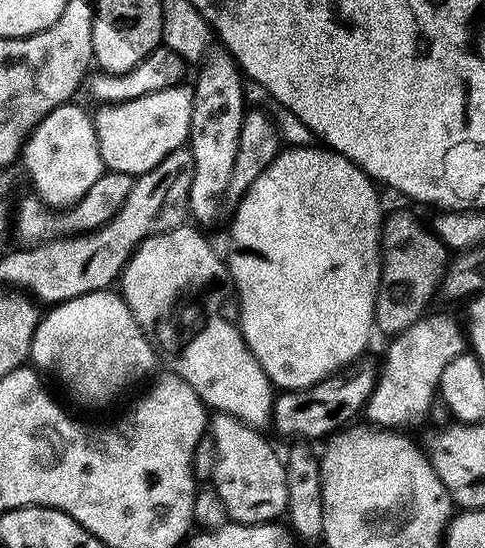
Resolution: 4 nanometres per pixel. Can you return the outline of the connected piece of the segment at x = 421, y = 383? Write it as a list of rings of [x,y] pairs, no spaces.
[[[429,312],[406,331],[395,334],[388,345],[384,366],[380,365],[376,385],[362,413],[373,426],[399,430],[400,425],[416,421],[432,405],[437,396],[446,363],[458,359],[466,351],[466,329],[444,313]]]

